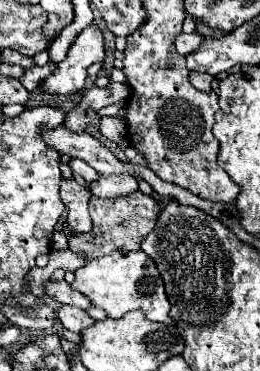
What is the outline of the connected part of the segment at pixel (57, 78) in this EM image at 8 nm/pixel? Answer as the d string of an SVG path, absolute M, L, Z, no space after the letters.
M91 24L77 36L73 48L69 48L67 58L57 64L55 72L43 82L47 92L59 94L73 94L83 88L87 80L87 68L95 62L105 60L105 38L103 32Z

